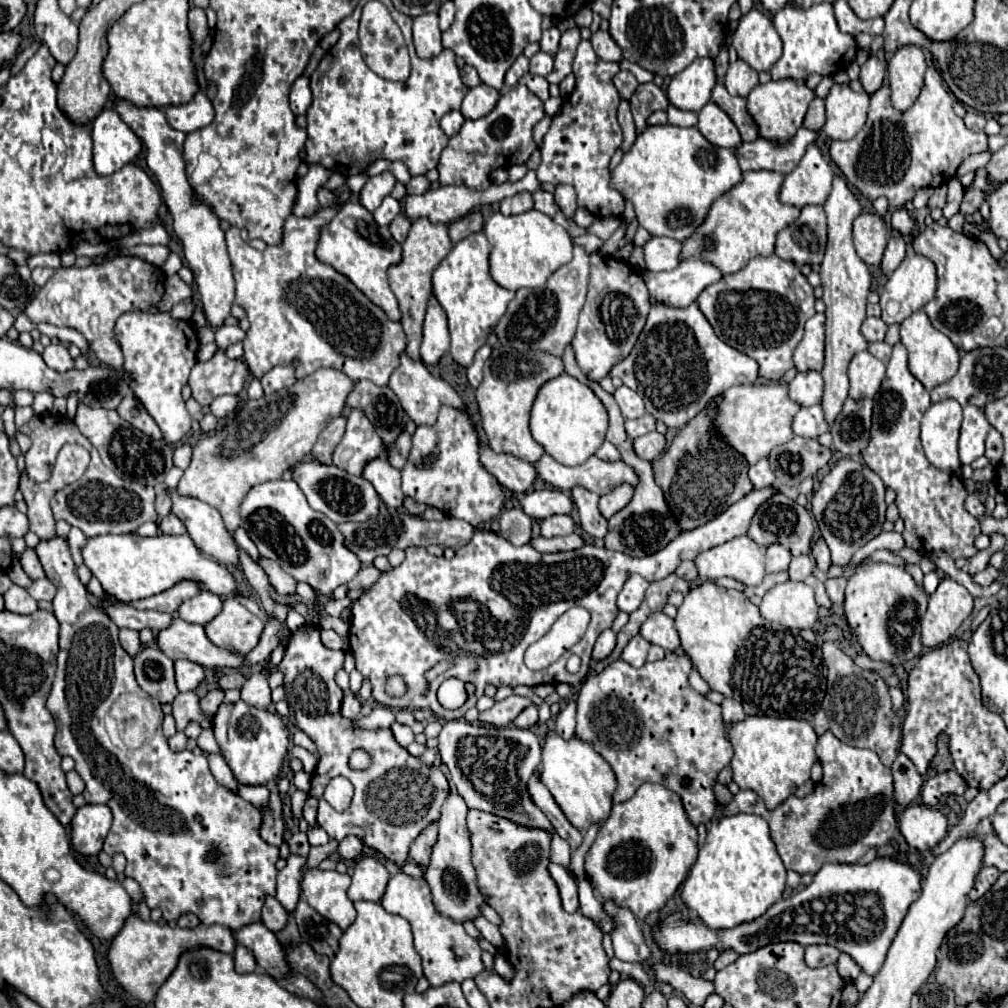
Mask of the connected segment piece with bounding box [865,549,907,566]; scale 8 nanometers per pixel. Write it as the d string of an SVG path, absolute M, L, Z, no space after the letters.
M886 549L875 551L865 560L871 560L875 562L881 561L886 563L892 563L898 566L903 566L904 564L907 563L901 557L892 554L889 550Z

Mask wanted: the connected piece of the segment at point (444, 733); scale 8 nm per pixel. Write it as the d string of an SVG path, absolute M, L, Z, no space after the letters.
M465 719L447 721L439 733L439 753L443 763L449 767L457 791L469 807L507 817L525 827L543 827L553 831L549 819L527 795L527 779L541 763L541 745L531 729L499 729L473 725Z

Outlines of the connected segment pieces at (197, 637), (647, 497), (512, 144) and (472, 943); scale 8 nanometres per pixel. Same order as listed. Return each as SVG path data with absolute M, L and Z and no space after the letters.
M173 617L171 625L157 635L157 647L173 661L187 659L203 667L241 667L243 655L235 655L213 645L201 625Z
M567 347L567 351L563 353L563 367L565 367L565 373L569 373L571 377L579 379L581 383L589 385L593 389L593 393L601 399L601 403L605 405L607 413L609 413L609 429L607 429L607 441L611 441L619 453L621 453L621 459L635 467L635 471L639 471L639 487L635 487L635 495L631 499L631 503L627 507L623 507L623 511L615 513L611 519L609 519L609 531L605 535L605 549L611 549L611 551L623 551L627 555L633 555L633 557L643 557L643 555L651 555L659 549L663 549L671 539L675 539L679 535L679 529L675 527L675 519L671 519L671 513L667 511L667 505L665 505L665 499L663 499L663 493L661 489L655 485L653 481L653 473L651 473L651 463L649 461L643 461L639 459L635 453L633 453L633 447L631 447L631 439L627 439L627 433L623 429L623 415L619 411L619 405L615 403L613 395L603 391L603 387L597 383L597 381L591 381L587 379L587 375L577 367L575 363L575 355L573 355L573 349Z
M517 85L501 95L495 109L473 121L465 121L461 131L449 139L449 145L445 147L437 171L439 171L439 183L445 185L465 185L469 189L485 191L491 187L491 171L497 167L505 167L507 163L525 163L531 153L537 149L533 141L533 127L537 121L545 117L543 103L537 95L533 95L525 85Z
M399 871L393 875L387 883L385 895L381 899L381 905L387 913L399 915L409 921L413 929L413 939L415 939L415 949L423 959L423 975L429 981L429 987L441 987L451 981L463 983L465 979L473 979L479 975L485 965L481 961L481 947L479 943L469 937L463 929L461 923L453 921L451 917L443 917L431 897L431 889L425 879L413 879Z

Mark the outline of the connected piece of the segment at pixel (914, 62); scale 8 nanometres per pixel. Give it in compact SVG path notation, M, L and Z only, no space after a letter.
M905 45L889 59L891 67L891 105L897 111L907 111L919 97L923 87L923 75L927 69L925 55L917 45Z

